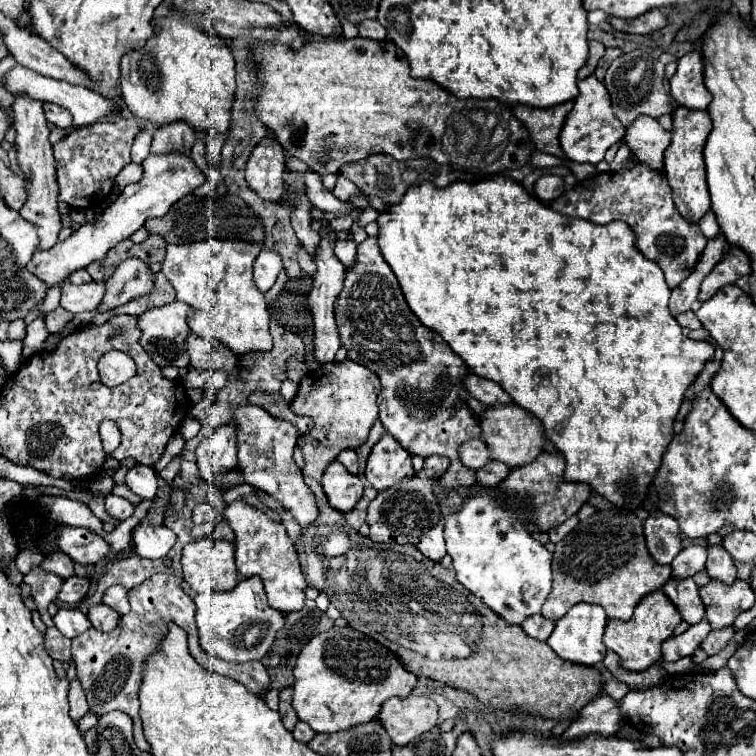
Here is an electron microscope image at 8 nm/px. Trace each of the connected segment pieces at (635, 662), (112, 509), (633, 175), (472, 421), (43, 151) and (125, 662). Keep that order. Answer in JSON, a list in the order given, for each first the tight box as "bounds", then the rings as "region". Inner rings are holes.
[{"bounds":[603,590,681,672],"region":[[[661,590],[651,592],[647,594],[647,598],[639,602],[639,606],[635,608],[635,614],[629,620],[609,620],[607,622],[603,642],[607,648],[619,654],[623,668],[639,672],[661,660],[661,642],[673,634],[679,622],[681,618],[679,618],[679,610],[675,610],[675,604],[671,604],[669,598]]]},{"bounds":[105,494,137,520],"region":[[[109,494],[105,498],[105,508],[111,516],[119,518],[119,520],[127,520],[135,510],[137,510],[137,504],[131,504],[127,498],[121,498],[121,496],[115,496],[115,494]]]},{"bounds":[549,164,707,288],"region":[[[637,164],[631,170],[595,174],[575,184],[573,190],[565,192],[549,206],[565,216],[585,218],[597,224],[605,224],[611,220],[623,220],[625,224],[629,224],[637,236],[637,248],[649,260],[659,264],[669,288],[675,288],[693,272],[707,244],[707,238],[703,236],[699,224],[689,222],[679,214],[679,210],[675,210],[671,186],[667,184],[665,176],[657,170],[649,170],[643,164]]]},{"bounds":[335,238,481,486],"region":[[[367,238],[363,244],[357,246],[357,262],[355,266],[345,268],[343,290],[335,300],[335,320],[341,336],[341,346],[347,348],[347,358],[367,366],[375,372],[381,380],[381,394],[379,394],[379,418],[385,430],[409,452],[421,458],[431,454],[443,454],[451,460],[451,466],[443,474],[443,486],[471,486],[475,484],[475,470],[467,470],[459,462],[459,446],[471,438],[481,438],[481,420],[477,414],[467,406],[467,388],[463,388],[463,380],[471,374],[469,366],[447,346],[441,334],[429,330],[419,322],[419,318],[407,306],[401,286],[379,254],[377,238]]]},{"bounds":[11,94,61,250],"region":[[[19,94],[19,98],[15,98],[11,108],[13,108],[13,128],[17,132],[17,140],[15,140],[17,160],[29,182],[29,198],[21,208],[21,216],[37,226],[37,234],[41,240],[39,250],[47,250],[57,244],[61,220],[57,212],[59,194],[57,194],[57,182],[55,182],[55,158],[49,142],[49,128],[43,114],[43,102],[31,102],[31,98],[23,98],[23,94]]]},{"bounds":[71,574,269,752],"region":[[[171,574],[151,576],[141,586],[137,586],[129,592],[131,612],[127,616],[121,616],[115,630],[101,632],[101,630],[89,628],[85,634],[77,636],[71,646],[73,660],[77,664],[77,678],[83,684],[91,712],[107,714],[111,710],[121,710],[121,712],[129,714],[133,718],[135,744],[145,752],[151,752],[151,748],[147,746],[147,740],[143,734],[143,724],[139,718],[139,682],[143,682],[141,678],[143,678],[143,666],[145,666],[147,658],[151,658],[151,652],[161,646],[163,638],[167,636],[169,624],[177,624],[187,632],[191,654],[205,668],[215,670],[223,676],[231,676],[233,680],[241,682],[257,696],[261,696],[269,688],[267,668],[259,660],[227,662],[227,660],[207,654],[207,650],[201,648],[197,626],[195,626],[195,604],[189,598],[189,594],[181,588],[181,584],[183,584],[183,580],[177,576],[171,576]]]}]

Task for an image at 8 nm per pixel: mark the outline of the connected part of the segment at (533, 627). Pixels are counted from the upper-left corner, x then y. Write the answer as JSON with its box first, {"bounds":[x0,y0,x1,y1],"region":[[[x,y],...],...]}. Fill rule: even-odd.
{"bounds":[521,614,555,640],"region":[[[535,614],[535,616],[527,618],[527,620],[521,624],[521,628],[523,628],[531,638],[535,638],[535,640],[547,640],[549,634],[551,634],[553,628],[555,628],[555,622],[543,618],[541,614]]]}

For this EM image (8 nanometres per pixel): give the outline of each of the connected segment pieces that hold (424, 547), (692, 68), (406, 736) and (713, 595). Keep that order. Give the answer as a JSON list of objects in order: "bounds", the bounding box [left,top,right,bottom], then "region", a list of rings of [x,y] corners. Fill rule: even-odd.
[{"bounds":[417,526,447,562],"region":[[[433,526],[427,534],[419,538],[417,548],[421,554],[431,558],[433,562],[439,562],[447,552],[445,552],[445,538],[443,538],[443,526]]]},{"bounds":[671,50,711,110],"region":[[[697,50],[679,58],[677,72],[671,78],[671,96],[677,104],[699,110],[709,106],[711,94],[704,84],[704,66],[703,54]]]},{"bounds":[377,694,437,746],"region":[[[411,694],[407,698],[389,698],[377,718],[387,728],[393,744],[407,746],[415,736],[437,726],[437,712],[431,698]]]},{"bounds":[699,578,755,628],"region":[[[715,578],[701,586],[699,596],[705,604],[705,618],[713,628],[731,626],[737,614],[753,608],[755,596],[745,580],[735,580],[733,586],[725,586],[723,582],[715,582]]]}]

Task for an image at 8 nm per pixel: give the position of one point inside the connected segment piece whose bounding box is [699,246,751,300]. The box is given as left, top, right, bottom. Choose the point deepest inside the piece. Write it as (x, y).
(736, 264)

